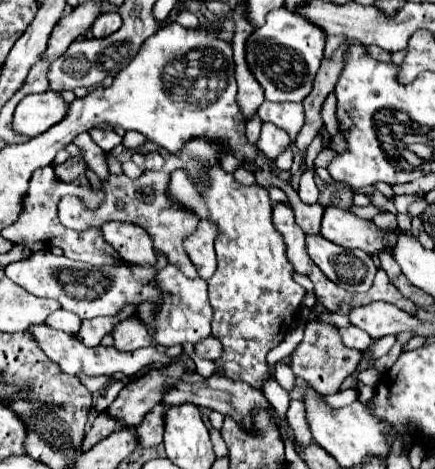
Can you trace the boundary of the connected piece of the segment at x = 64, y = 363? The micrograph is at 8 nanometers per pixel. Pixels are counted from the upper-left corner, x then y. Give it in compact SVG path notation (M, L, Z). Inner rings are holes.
M44 323L40 325L32 325L30 331L34 333L36 341L40 343L40 349L54 361L60 365L60 369L64 373L70 373L70 375L76 375L78 371L86 373L86 375L106 375L106 377L112 377L114 373L126 373L128 377L134 375L138 369L142 369L144 365L152 365L152 363L160 363L162 367L172 363L174 361L183 361L187 368L195 368L194 362L187 356L181 355L177 357L169 357L166 353L160 353L158 349L154 347L144 347L144 349L138 349L138 351L130 351L130 353L122 353L114 347L102 347L102 345L96 345L96 347L86 347L82 345L76 337L64 333L64 331L56 331Z

